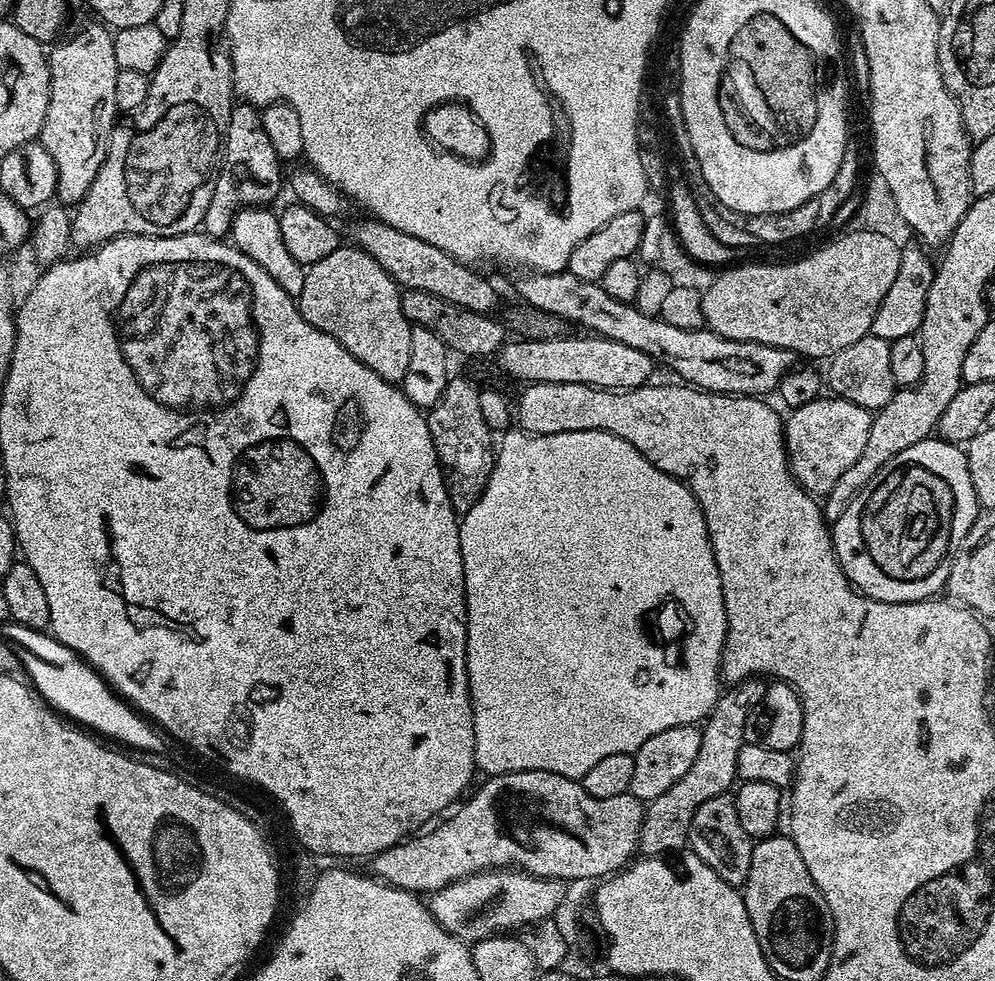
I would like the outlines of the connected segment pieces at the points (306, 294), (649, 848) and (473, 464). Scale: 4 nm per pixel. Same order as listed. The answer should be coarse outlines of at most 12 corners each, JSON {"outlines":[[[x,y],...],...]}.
{"outlines":[[[370,254],[307,265],[310,326],[400,382],[414,327]],[[765,681],[729,687],[694,766],[645,807],[639,851],[679,853],[694,810],[737,783]],[[453,375],[426,412],[452,508],[492,473],[477,385]]]}

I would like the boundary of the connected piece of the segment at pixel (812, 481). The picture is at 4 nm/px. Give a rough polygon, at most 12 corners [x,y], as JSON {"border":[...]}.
{"border":[[821,398],[791,409],[792,477],[817,498],[862,458],[873,413]]}

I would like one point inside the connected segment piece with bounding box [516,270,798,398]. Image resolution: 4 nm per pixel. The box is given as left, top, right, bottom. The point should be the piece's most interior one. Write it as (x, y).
(703, 359)

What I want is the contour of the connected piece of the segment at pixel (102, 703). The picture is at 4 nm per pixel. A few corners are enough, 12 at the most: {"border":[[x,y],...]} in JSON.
{"border":[[87,663],[19,667],[57,713],[101,737],[156,752],[165,737]]}

